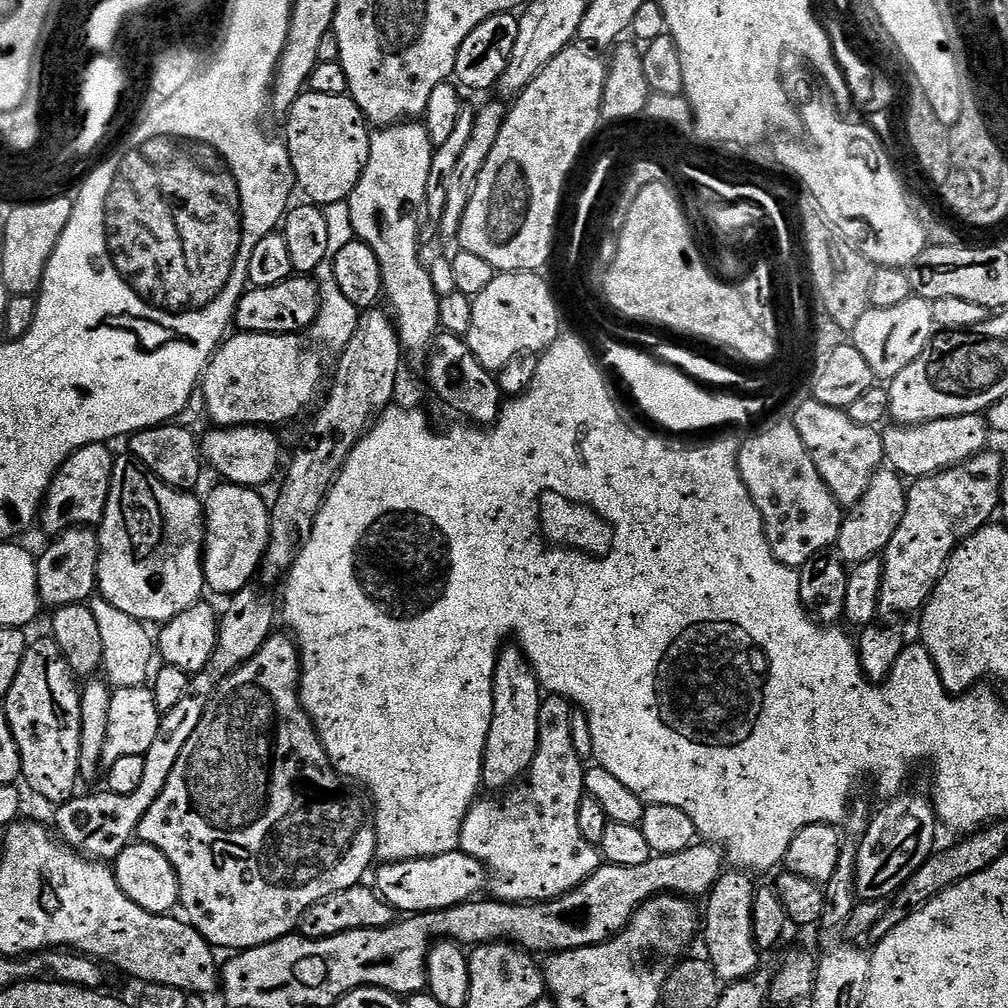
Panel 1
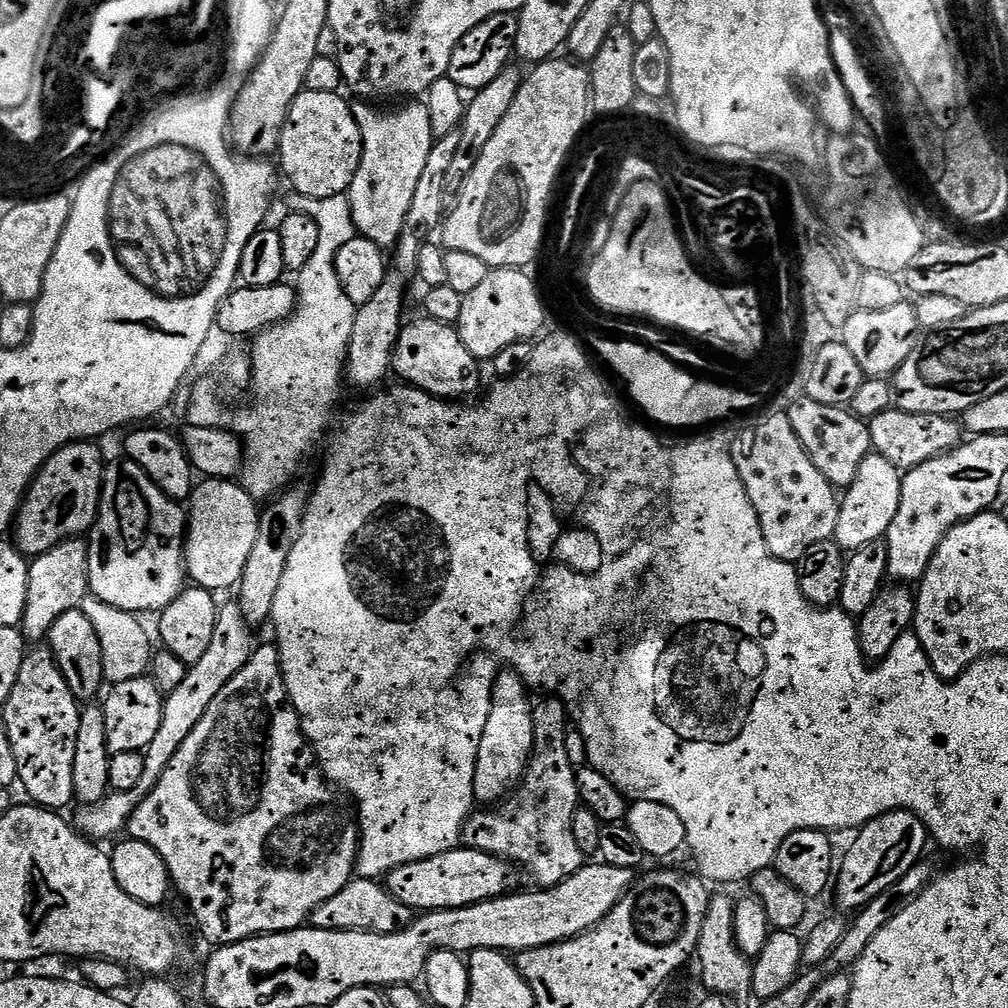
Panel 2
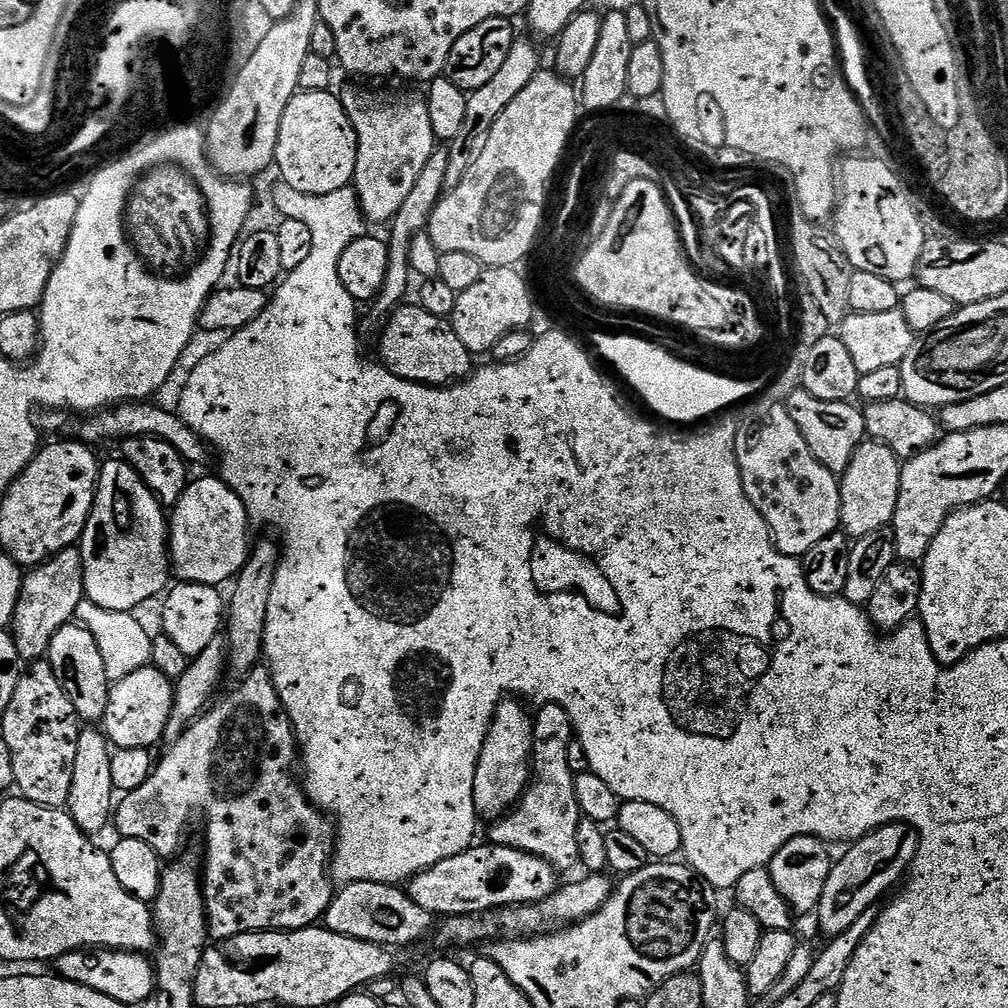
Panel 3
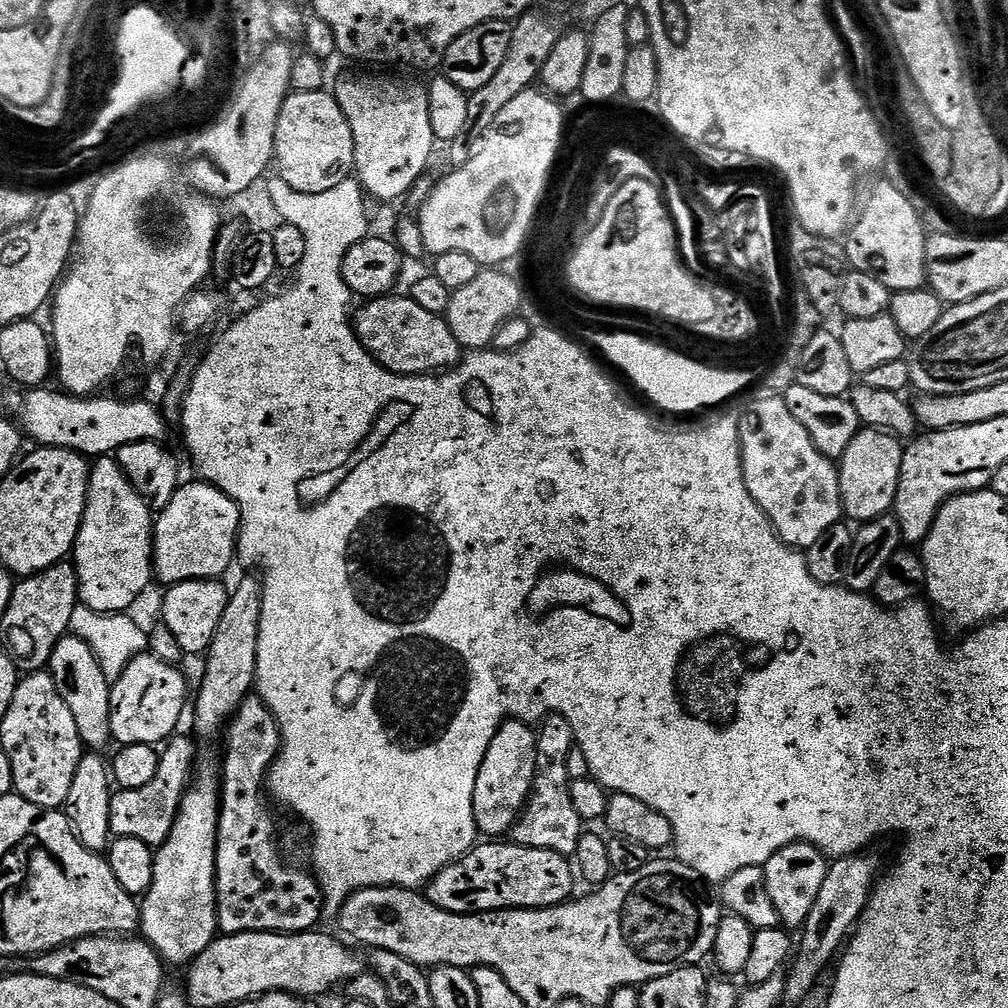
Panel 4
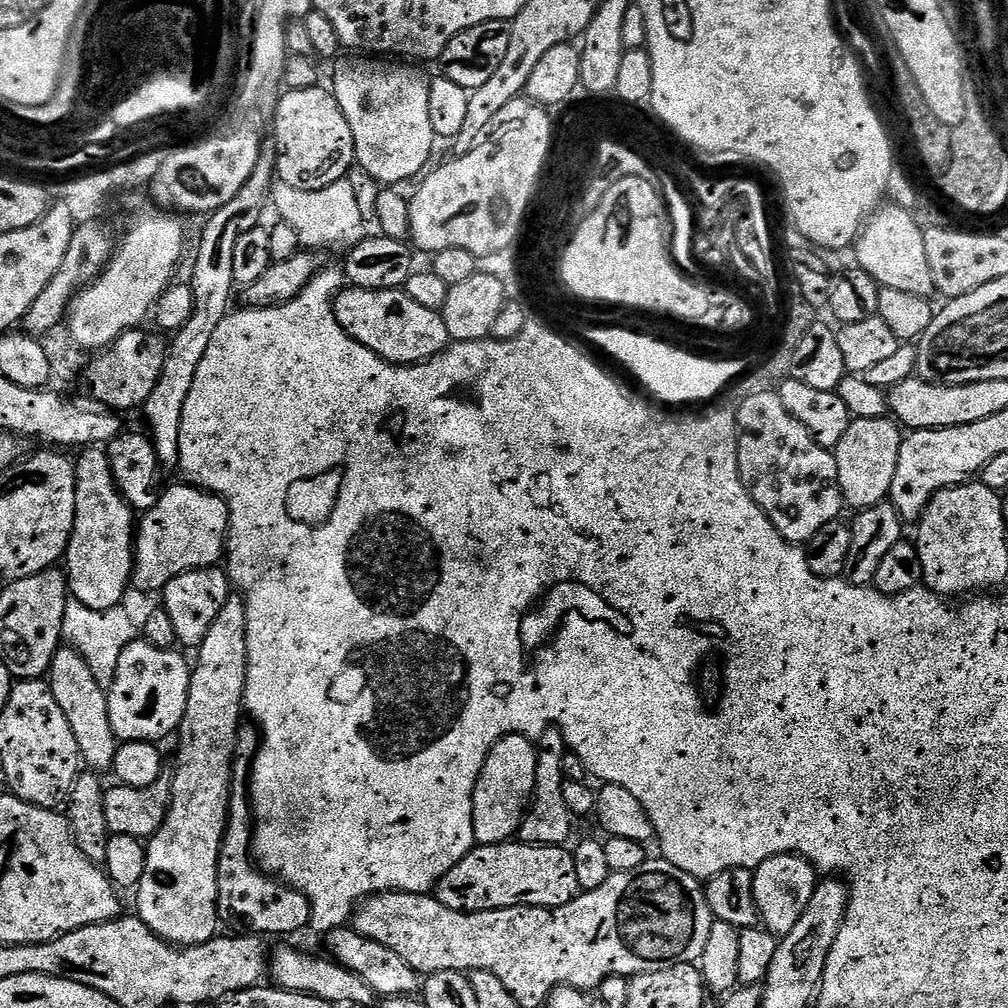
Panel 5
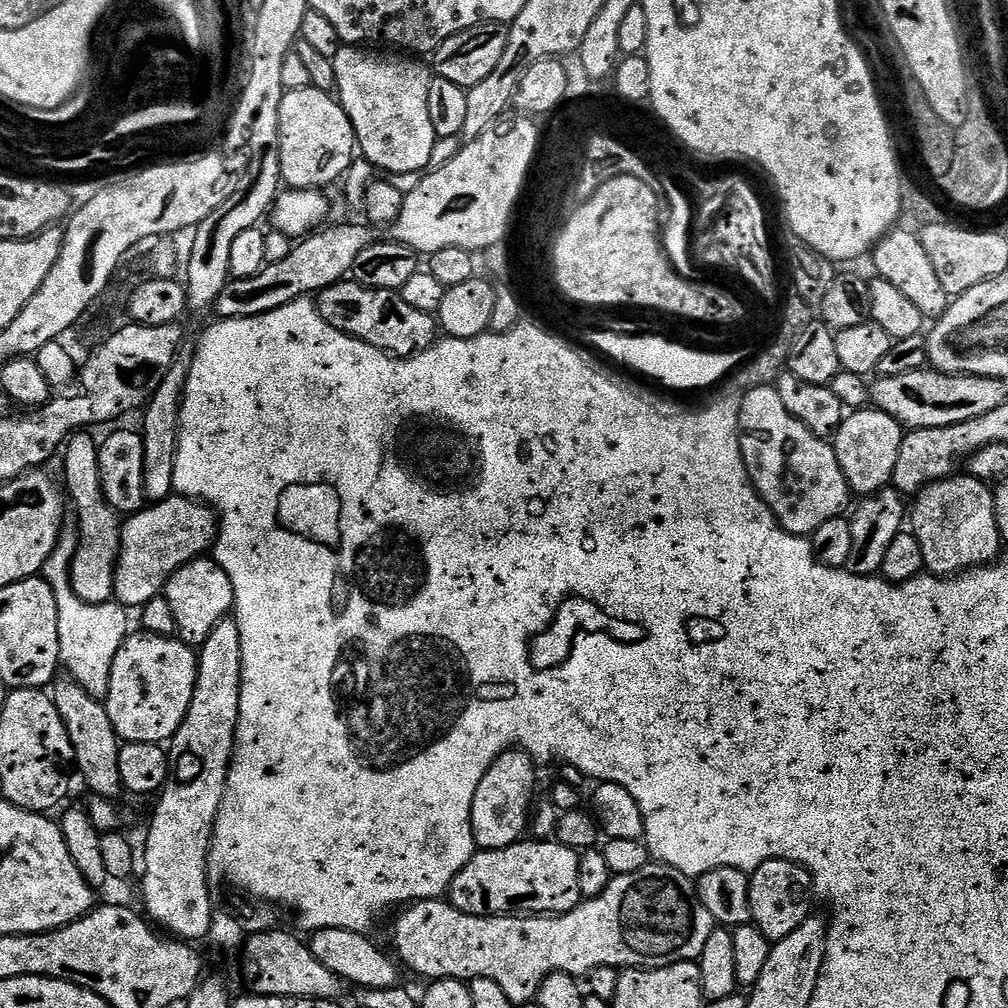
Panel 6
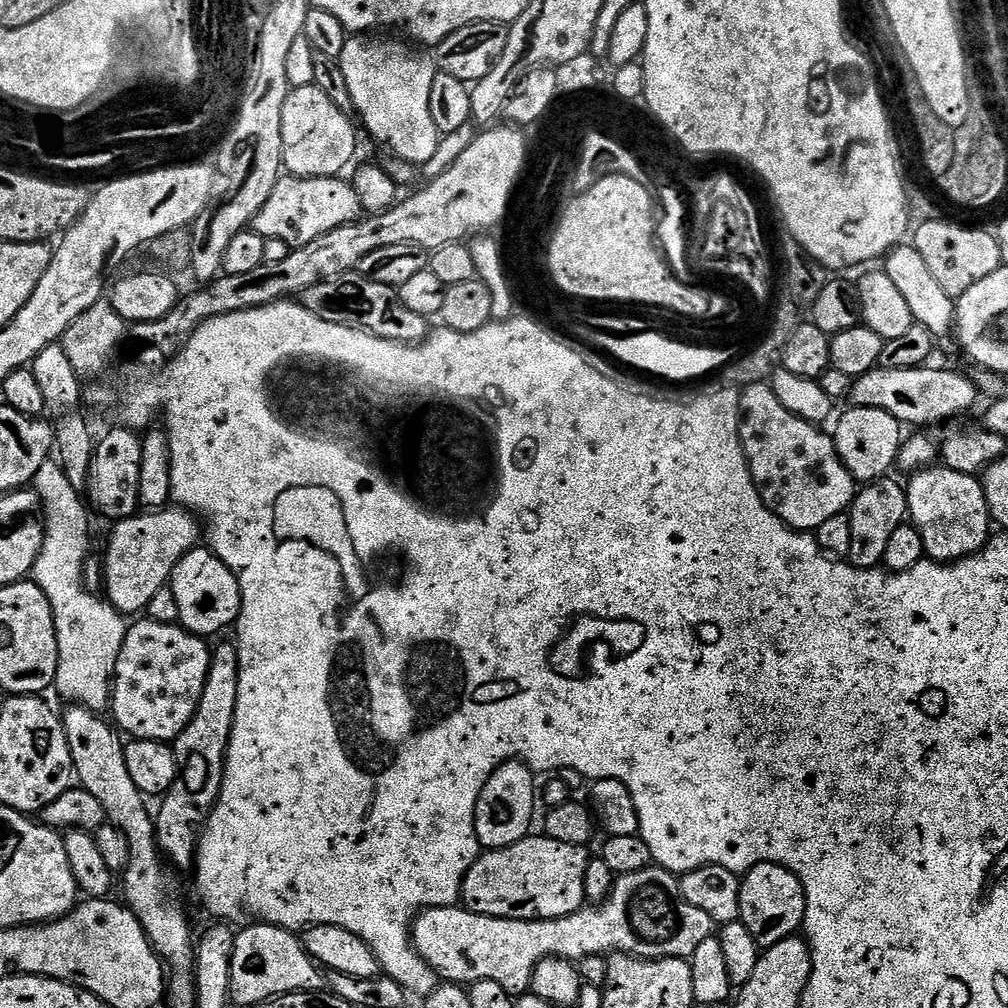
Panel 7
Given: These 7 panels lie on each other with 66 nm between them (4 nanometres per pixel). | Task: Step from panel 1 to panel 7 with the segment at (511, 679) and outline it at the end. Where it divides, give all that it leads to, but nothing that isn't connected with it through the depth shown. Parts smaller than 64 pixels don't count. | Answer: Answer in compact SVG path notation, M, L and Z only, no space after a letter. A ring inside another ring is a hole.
M508 760L506 763L500 764L494 770L494 774L490 774L490 778L486 778L486 786L482 786L474 810L474 830L481 849L505 848L513 844L515 840L524 839L526 834L533 831L532 796L534 800L534 788L532 792L532 779L534 779L532 769L521 764L519 760Z

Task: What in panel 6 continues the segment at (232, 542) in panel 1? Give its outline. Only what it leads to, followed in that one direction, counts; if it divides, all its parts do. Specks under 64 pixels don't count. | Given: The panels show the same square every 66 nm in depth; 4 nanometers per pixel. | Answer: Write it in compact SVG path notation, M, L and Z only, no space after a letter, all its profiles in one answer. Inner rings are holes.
M173 494L166 500L149 503L141 512L131 513L123 521L120 529L120 556L116 560L115 599L125 609L139 610L146 602L163 593L168 580L182 565L203 557L204 552L213 547L218 535L218 517L207 504L198 500L189 500L186 496Z

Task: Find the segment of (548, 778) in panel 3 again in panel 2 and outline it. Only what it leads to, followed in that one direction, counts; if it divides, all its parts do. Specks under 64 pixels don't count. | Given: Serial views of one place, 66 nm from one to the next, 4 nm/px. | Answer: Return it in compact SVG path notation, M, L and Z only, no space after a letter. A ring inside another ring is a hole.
M544 698L541 704L537 703L532 710L532 759L524 770L524 779L503 802L487 810L473 811L464 826L462 840L467 847L501 856L519 866L525 873L528 871L540 886L558 885L586 864L584 852L578 850L578 842L574 842L574 814L581 803L576 781L578 770L570 762L566 751L566 734L569 731L570 713L561 700Z

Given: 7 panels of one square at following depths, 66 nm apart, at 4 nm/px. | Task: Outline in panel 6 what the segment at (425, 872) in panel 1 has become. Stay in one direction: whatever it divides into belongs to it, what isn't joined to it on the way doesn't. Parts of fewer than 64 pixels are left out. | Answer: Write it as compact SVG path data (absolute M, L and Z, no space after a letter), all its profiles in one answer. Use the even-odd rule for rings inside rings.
M528 838L509 848L480 850L456 875L446 896L458 910L475 916L569 912L582 899L578 886L579 861L580 853L551 839Z

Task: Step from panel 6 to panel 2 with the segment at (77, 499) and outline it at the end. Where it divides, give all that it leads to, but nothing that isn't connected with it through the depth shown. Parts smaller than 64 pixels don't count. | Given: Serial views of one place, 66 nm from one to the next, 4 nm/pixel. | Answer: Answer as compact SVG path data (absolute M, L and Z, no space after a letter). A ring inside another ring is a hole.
M119 458L104 469L100 512L86 536L91 595L133 614L164 611L186 587L186 512L133 460Z

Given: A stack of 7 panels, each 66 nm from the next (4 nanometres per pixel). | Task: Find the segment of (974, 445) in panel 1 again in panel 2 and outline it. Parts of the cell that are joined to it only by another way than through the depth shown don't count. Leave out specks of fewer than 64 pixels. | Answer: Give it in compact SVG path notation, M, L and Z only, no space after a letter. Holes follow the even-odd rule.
M898 406L867 421L867 426L875 455L886 457L901 470L922 466L922 462L930 462L934 457L957 448L962 443L962 424L959 419L938 414L903 412Z

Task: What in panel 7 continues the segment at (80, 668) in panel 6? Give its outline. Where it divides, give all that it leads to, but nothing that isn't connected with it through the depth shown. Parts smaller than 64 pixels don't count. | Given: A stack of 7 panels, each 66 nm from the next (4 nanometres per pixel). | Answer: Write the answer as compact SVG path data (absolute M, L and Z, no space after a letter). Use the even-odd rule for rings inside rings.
M59 466L40 468L34 481L34 491L40 498L44 541L30 578L39 586L42 594L46 594L54 614L54 630L58 638L58 670L54 688L68 699L69 705L104 714L110 708L116 655L120 652L130 624L124 621L127 619L107 599L84 587L84 566L89 559L90 512L81 493L70 486L70 478L66 478Z

